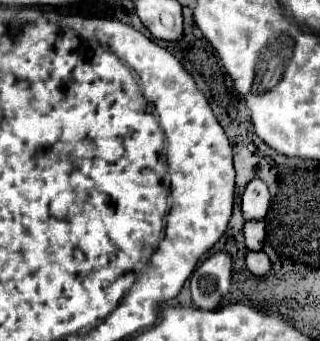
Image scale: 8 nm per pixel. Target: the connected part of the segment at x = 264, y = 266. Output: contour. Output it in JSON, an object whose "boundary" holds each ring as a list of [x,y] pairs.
{"boundary":[[[260,250],[260,252],[248,252],[246,256],[246,266],[252,274],[256,276],[264,276],[268,270],[270,270],[270,260],[268,256]]]}

